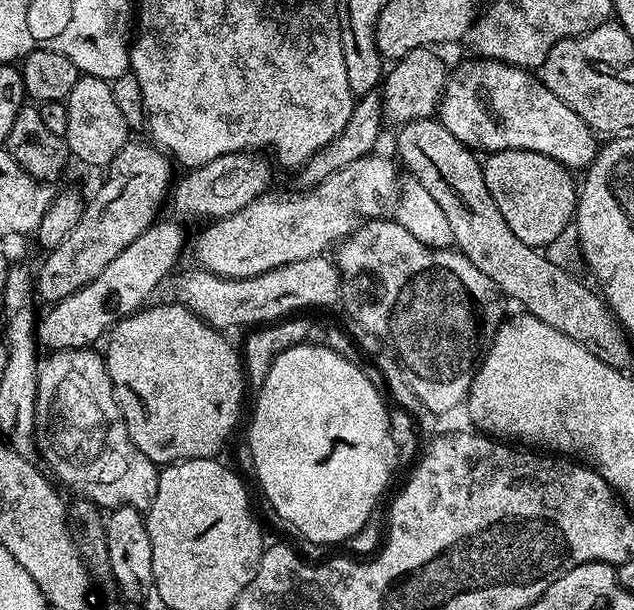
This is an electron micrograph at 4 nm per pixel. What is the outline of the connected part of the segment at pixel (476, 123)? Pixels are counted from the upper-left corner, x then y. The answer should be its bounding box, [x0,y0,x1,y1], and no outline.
[438,58,598,170]

